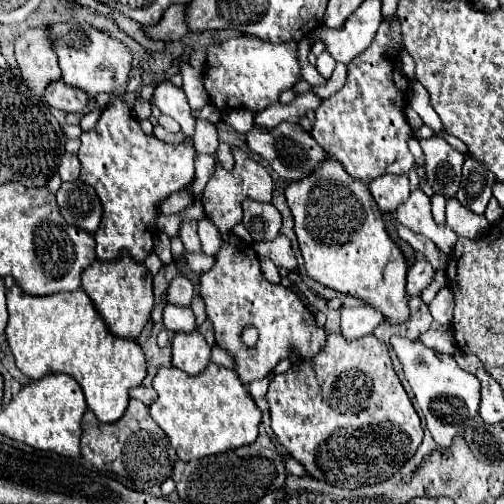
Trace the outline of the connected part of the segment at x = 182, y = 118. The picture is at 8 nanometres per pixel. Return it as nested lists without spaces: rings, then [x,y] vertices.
[[[160,81],[152,93],[152,105],[158,107],[164,115],[170,115],[172,119],[176,119],[182,127],[182,133],[186,137],[192,137],[194,135],[194,127],[196,127],[196,121],[194,121],[194,115],[192,115],[192,109],[184,97],[184,91],[176,85],[172,85],[170,81]]]

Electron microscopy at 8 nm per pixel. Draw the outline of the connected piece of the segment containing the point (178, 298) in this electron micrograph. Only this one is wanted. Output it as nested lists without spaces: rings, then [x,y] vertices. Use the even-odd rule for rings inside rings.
[[[184,275],[174,277],[172,283],[168,285],[168,303],[190,305],[190,301],[192,301],[192,283]]]

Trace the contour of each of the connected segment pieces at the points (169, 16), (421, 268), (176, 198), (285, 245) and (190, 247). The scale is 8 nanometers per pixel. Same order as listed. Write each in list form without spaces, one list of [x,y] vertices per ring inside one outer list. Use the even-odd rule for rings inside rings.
[[[184,5],[182,7],[168,7],[168,11],[162,15],[162,19],[156,25],[144,27],[146,37],[156,41],[178,41],[182,35],[188,33],[186,21],[184,21]]]
[[[416,261],[406,275],[406,293],[408,295],[420,295],[420,291],[426,285],[430,285],[432,275],[434,275],[434,269],[428,261]]]
[[[182,189],[182,191],[174,193],[170,199],[166,199],[166,203],[164,203],[164,207],[162,207],[162,213],[164,213],[164,215],[180,213],[180,211],[184,211],[190,203],[192,203],[192,193]]]
[[[278,235],[270,243],[260,241],[256,247],[256,253],[260,257],[270,257],[274,261],[274,265],[278,265],[278,267],[284,267],[288,271],[296,271],[296,255],[294,255],[292,243],[286,235]]]
[[[184,223],[182,229],[180,229],[180,239],[186,247],[186,253],[202,253],[202,245],[200,245],[200,239],[198,239],[198,233],[196,233],[196,223]]]

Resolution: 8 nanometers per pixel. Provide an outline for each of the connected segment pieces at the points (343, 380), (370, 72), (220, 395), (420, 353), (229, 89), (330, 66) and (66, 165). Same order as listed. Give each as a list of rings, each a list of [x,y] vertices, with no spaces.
[[[338,333],[328,335],[326,347],[314,359],[302,361],[302,365],[290,367],[282,375],[274,375],[266,393],[266,401],[270,405],[272,431],[278,443],[286,447],[290,457],[304,465],[310,477],[334,487],[360,489],[382,483],[398,473],[422,443],[420,419],[392,369],[388,347],[374,335],[354,341],[342,339]]]
[[[398,19],[392,23],[382,21],[382,27],[368,51],[358,55],[354,63],[348,63],[346,85],[332,97],[324,99],[316,109],[312,137],[346,169],[348,175],[364,183],[388,173],[408,175],[414,165],[414,157],[406,145],[412,129],[404,117],[408,79],[400,71],[398,63],[402,47]]]
[[[210,363],[204,373],[192,377],[176,367],[160,367],[152,387],[158,399],[150,405],[150,417],[168,435],[174,451],[186,463],[250,445],[258,437],[260,409],[232,369]]]
[[[396,335],[390,339],[390,345],[404,369],[404,375],[414,393],[414,399],[418,401],[424,413],[428,431],[432,433],[434,441],[442,449],[448,449],[454,437],[462,435],[462,431],[466,429],[466,423],[470,423],[470,419],[478,415],[480,381],[474,375],[462,371],[456,365],[454,357],[438,353],[430,347],[424,347],[420,341],[410,341]]]
[[[240,35],[208,47],[204,85],[210,95],[210,103],[222,113],[230,109],[248,109],[252,113],[260,113],[268,105],[278,103],[280,93],[290,91],[298,81],[302,81],[302,69],[296,41],[270,43],[254,35]]]
[[[324,51],[322,55],[318,55],[318,61],[316,61],[316,69],[328,79],[330,75],[332,75],[332,71],[334,71],[334,67],[336,67],[336,61],[334,61],[334,57],[330,57],[330,53],[328,51]]]
[[[66,153],[66,157],[62,159],[62,163],[60,163],[58,171],[63,182],[78,180],[80,175],[80,161],[78,161],[78,157],[76,157],[76,155]]]

